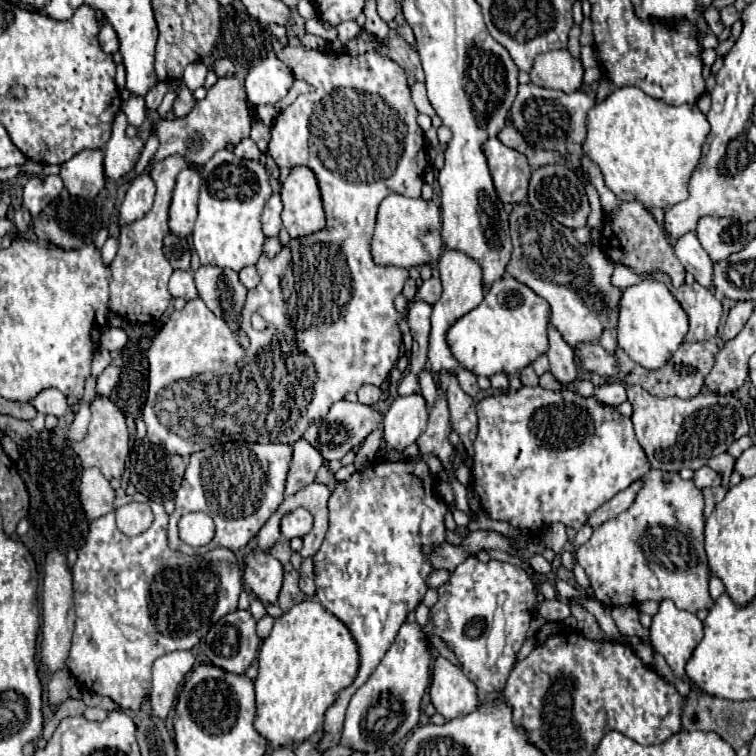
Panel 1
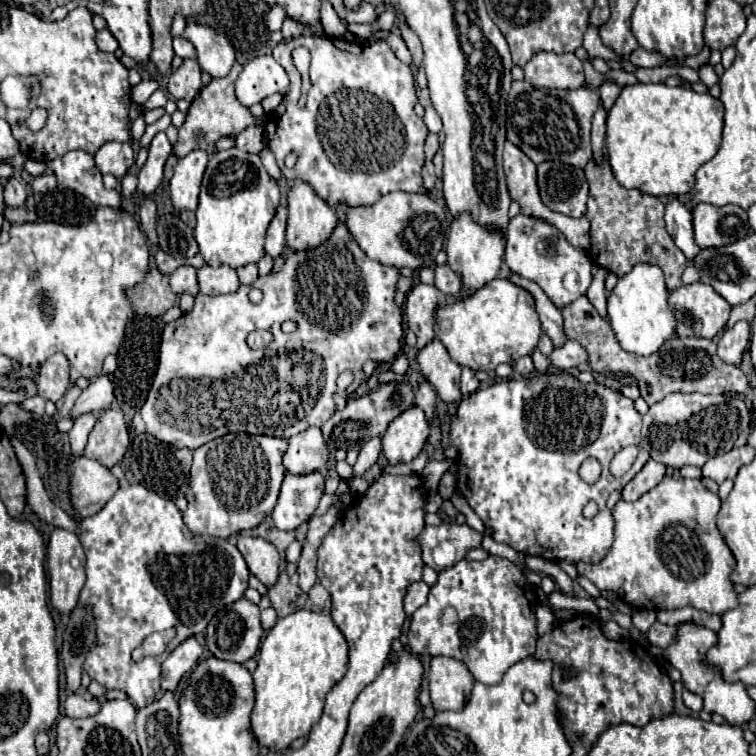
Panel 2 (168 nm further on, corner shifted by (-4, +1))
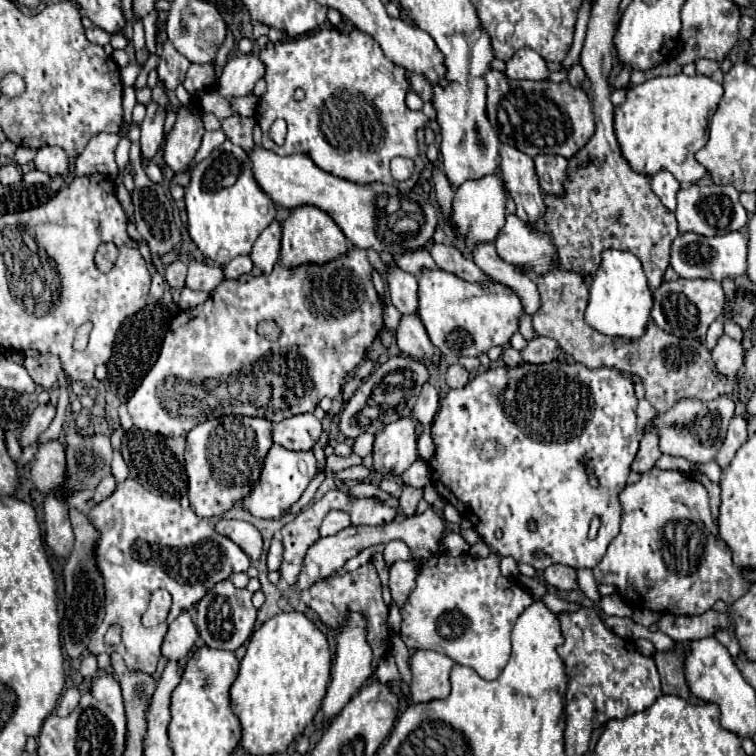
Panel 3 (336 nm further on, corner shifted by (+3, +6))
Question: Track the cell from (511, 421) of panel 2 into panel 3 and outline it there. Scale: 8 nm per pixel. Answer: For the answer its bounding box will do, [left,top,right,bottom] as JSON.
[425,361,639,571]

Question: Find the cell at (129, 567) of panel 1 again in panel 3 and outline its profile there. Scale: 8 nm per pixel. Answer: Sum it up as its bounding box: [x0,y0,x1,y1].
[89,479,251,673]

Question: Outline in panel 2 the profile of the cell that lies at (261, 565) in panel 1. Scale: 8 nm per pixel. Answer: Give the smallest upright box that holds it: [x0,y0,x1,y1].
[236,534,280,588]

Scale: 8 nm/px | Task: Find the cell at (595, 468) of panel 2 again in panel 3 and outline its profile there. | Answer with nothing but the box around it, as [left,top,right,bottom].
[593,467,751,617]

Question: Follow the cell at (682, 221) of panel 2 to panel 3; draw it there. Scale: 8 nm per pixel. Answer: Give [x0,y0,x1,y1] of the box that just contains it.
[651,171,681,211]

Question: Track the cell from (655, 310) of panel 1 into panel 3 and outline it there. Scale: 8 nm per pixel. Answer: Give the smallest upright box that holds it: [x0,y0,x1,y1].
[585,249,653,337]

